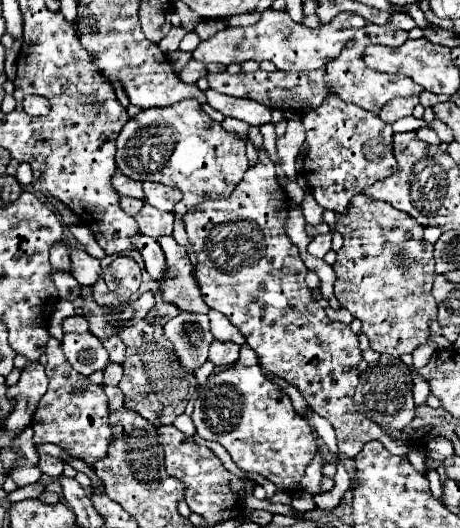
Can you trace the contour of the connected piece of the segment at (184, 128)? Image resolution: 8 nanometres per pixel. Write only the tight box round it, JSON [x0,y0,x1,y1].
[117,99,249,211]

